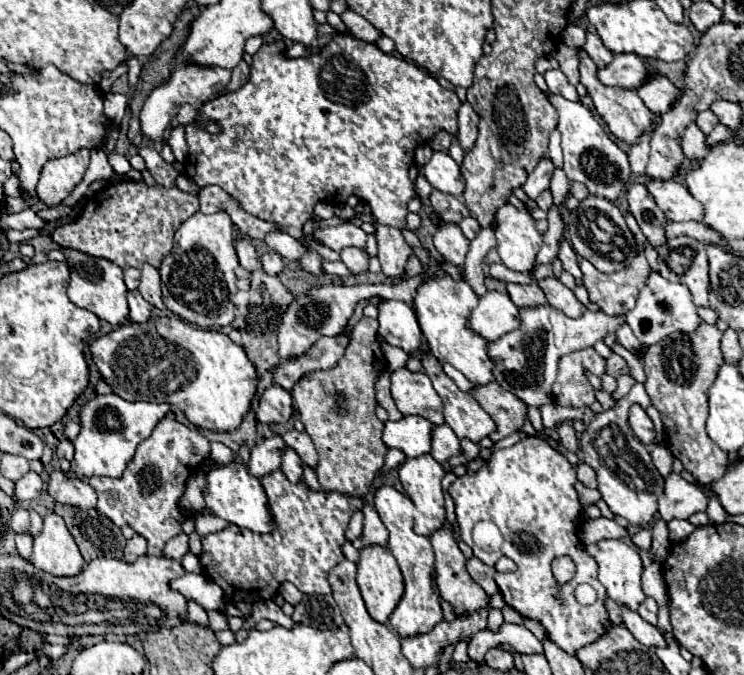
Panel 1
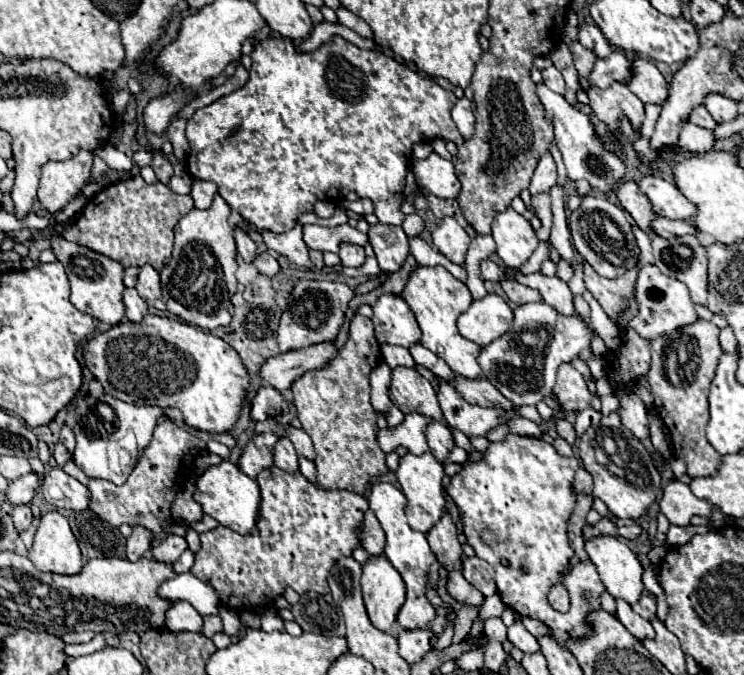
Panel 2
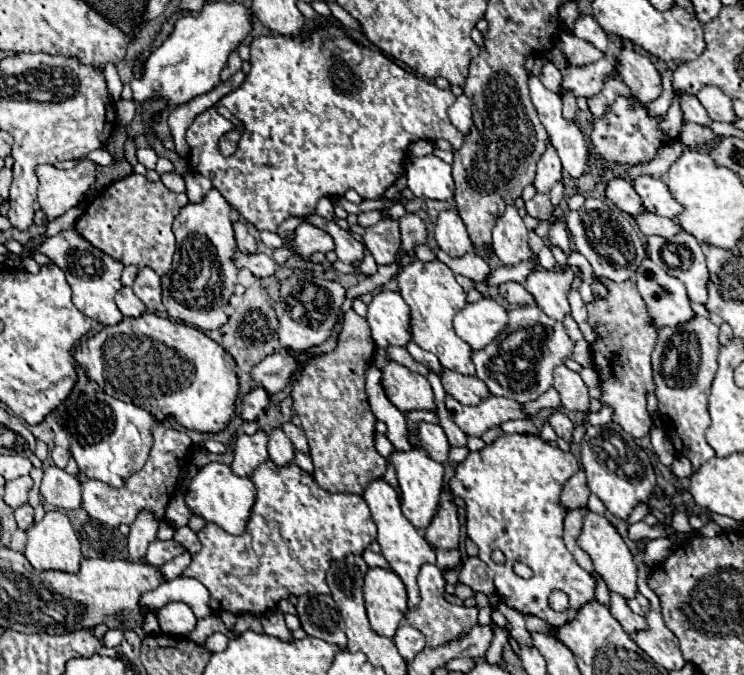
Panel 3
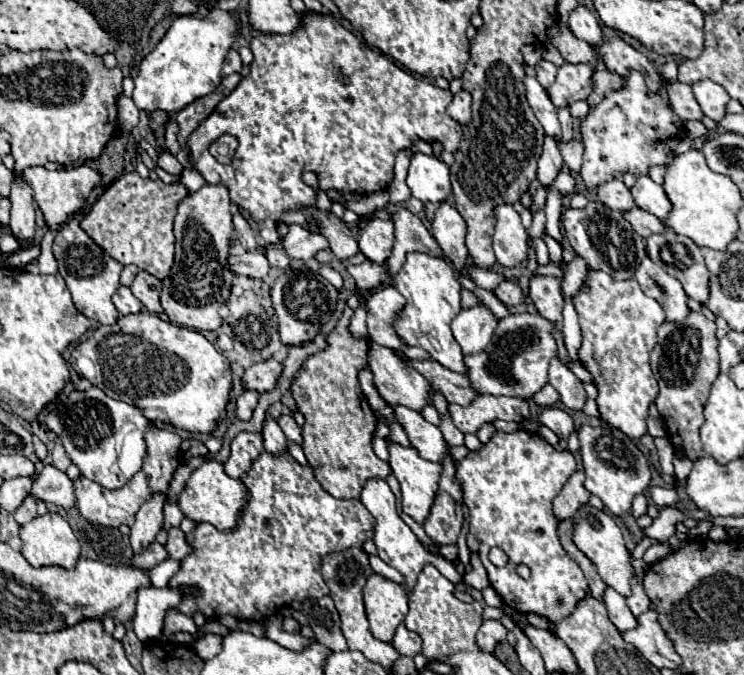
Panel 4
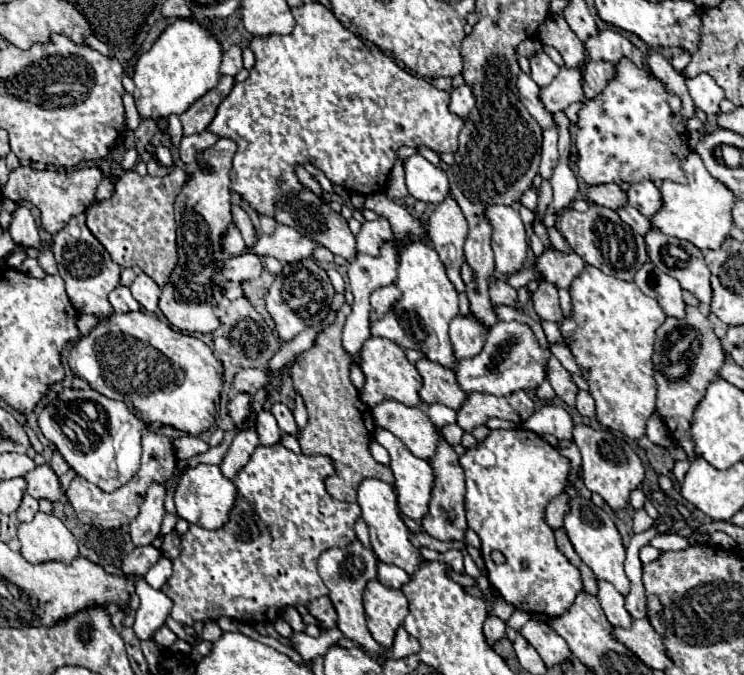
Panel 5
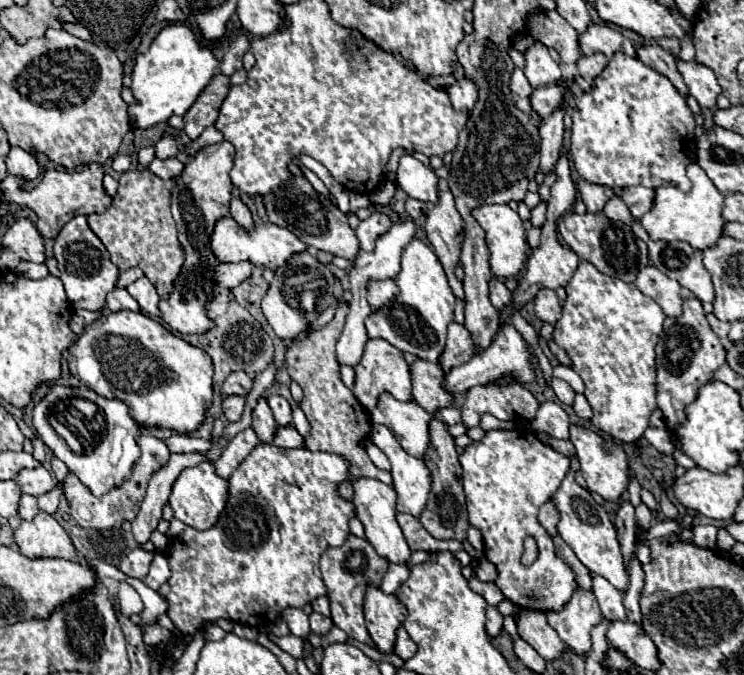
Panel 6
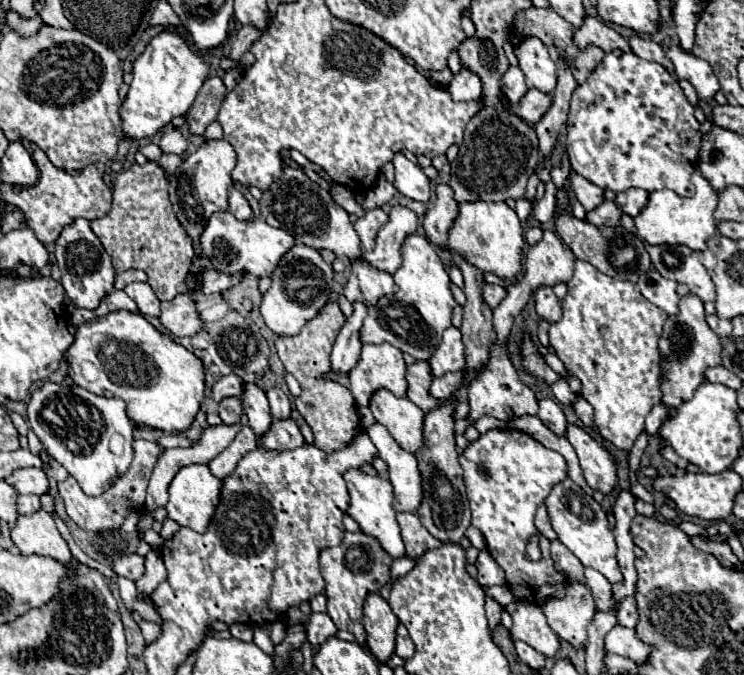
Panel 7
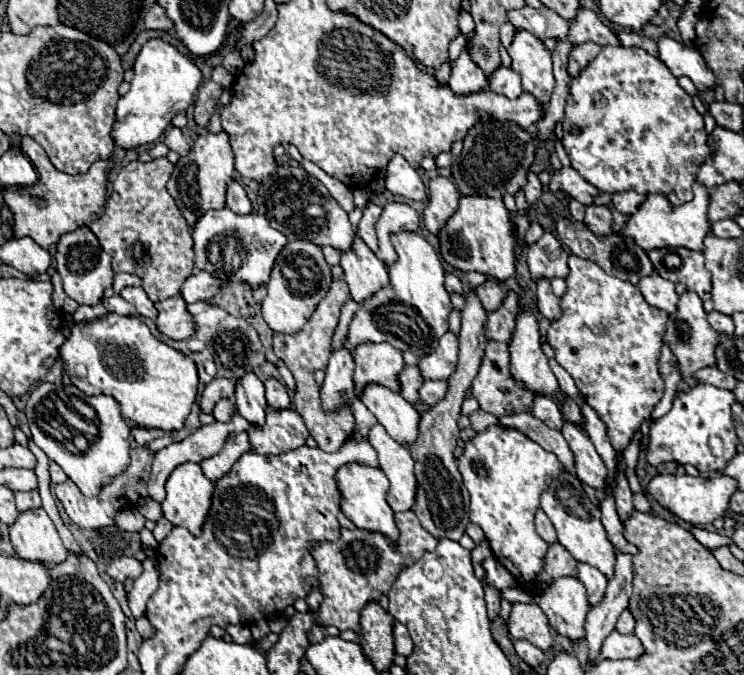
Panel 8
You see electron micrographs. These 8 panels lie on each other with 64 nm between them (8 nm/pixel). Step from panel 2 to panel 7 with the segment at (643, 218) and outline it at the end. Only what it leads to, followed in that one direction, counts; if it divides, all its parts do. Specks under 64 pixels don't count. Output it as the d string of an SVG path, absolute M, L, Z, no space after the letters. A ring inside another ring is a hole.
M578 174L568 176L568 186L576 194L576 198L582 202L586 212L592 212L594 208L598 208L604 202L604 188L598 188L596 184L588 182L586 178L582 178Z

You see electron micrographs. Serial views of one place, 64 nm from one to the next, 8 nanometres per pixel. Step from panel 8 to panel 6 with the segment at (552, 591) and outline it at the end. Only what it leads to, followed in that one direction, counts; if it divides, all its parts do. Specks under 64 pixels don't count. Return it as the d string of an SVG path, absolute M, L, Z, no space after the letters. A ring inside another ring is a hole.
M578 588L572 600L560 612L546 612L548 624L558 636L580 656L586 656L592 646L590 630L604 620L596 596L590 590Z

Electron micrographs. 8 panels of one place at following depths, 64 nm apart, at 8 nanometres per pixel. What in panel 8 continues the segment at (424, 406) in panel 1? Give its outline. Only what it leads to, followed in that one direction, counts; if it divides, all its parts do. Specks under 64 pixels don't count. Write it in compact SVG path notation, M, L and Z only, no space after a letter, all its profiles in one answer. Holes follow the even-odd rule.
M360 344L354 348L354 394L360 398L368 384L380 384L400 392L398 374L404 368L402 352L392 344Z

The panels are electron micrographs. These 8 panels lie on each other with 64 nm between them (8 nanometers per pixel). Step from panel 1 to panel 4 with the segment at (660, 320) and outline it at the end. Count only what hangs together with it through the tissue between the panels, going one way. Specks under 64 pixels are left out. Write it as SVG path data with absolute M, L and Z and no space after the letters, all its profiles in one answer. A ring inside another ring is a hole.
M650 258L642 260L634 278L640 284L640 290L662 306L666 322L682 322L690 314L690 308L686 304L688 296L682 284L674 276L668 276Z

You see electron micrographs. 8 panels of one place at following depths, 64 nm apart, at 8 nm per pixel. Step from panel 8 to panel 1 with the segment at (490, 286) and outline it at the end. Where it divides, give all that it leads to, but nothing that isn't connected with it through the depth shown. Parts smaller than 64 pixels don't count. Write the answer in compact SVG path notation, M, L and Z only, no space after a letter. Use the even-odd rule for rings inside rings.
M508 284L506 286L510 298L514 300L514 304L518 308L534 308L534 306L540 306L540 304L548 304L542 288L538 284Z

